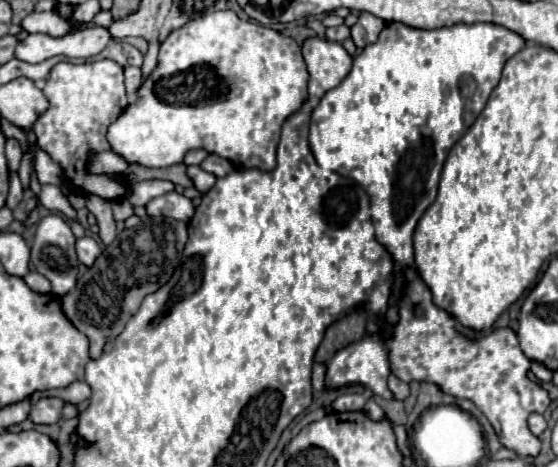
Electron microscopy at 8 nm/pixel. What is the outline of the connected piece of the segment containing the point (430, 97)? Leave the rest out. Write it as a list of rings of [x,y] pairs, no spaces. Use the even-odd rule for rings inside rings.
[[[389,22],[383,28],[383,32],[379,34],[379,40],[373,42],[373,44],[367,44],[361,50],[361,54],[353,62],[351,72],[345,76],[345,80],[337,88],[329,90],[321,98],[317,108],[313,110],[313,114],[311,114],[311,132],[309,132],[309,146],[311,146],[319,166],[321,166],[321,160],[327,160],[335,172],[339,172],[341,176],[349,176],[349,178],[357,180],[369,192],[369,198],[371,198],[371,220],[373,220],[373,226],[375,226],[375,236],[377,236],[377,240],[381,244],[385,244],[385,248],[395,258],[397,280],[395,280],[395,286],[393,286],[393,298],[401,292],[401,268],[413,264],[413,232],[415,232],[415,226],[417,226],[421,214],[429,208],[429,204],[433,204],[433,200],[437,196],[441,168],[445,164],[445,158],[447,158],[449,150],[465,134],[465,130],[469,128],[469,122],[473,124],[473,120],[485,108],[485,102],[487,102],[489,94],[499,84],[501,70],[503,70],[505,62],[513,54],[517,54],[523,46],[525,46],[525,40],[521,36],[517,36],[515,32],[509,32],[507,28],[495,26],[495,24],[457,24],[457,26],[449,26],[449,28],[437,28],[437,30],[419,30],[419,28],[411,28],[411,26],[399,24],[399,22]]]

